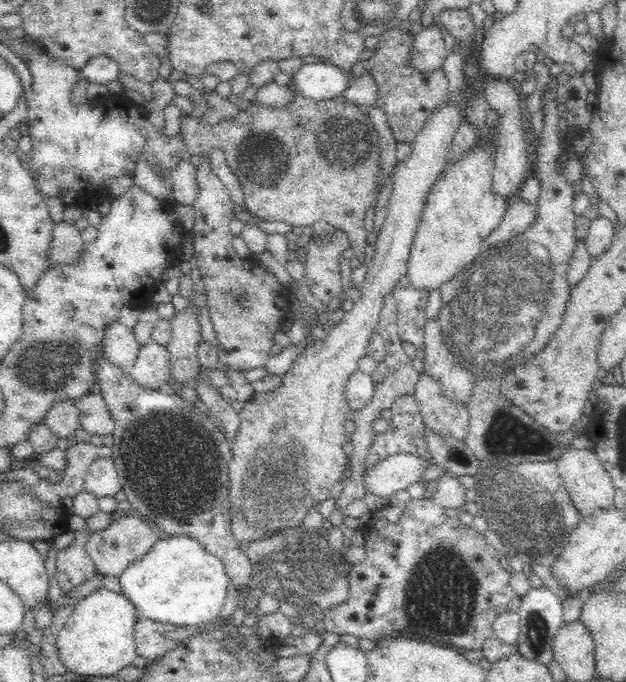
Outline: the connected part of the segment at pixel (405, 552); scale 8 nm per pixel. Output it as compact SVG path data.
M446 472L438 478L434 497L411 499L398 524L379 518L372 526L361 527L365 538L365 560L349 566L348 599L324 611L326 631L375 641L407 636L461 651L478 650L493 636L496 617L508 611L508 604L516 598L510 586L514 570L502 570L500 563L504 561L503 555L484 539L484 533L489 528L480 512L474 516L471 526L463 525L458 518L446 516L444 510L464 507L466 503L466 489L459 482L459 477Z

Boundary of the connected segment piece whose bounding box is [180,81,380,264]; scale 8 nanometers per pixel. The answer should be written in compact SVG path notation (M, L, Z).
M292 81L287 85L293 90L294 102L286 108L263 108L251 104L240 110L236 116L216 126L204 125L191 114L181 116L180 134L186 150L191 155L207 154L212 148L223 150L230 170L238 177L246 208L253 216L265 221L280 221L292 226L304 226L308 231L323 223L343 230L351 248L356 253L357 264L362 264L367 246L364 216L370 206L376 205L376 188L380 174L379 135L364 110L350 102L335 97L332 100L316 102L305 98Z

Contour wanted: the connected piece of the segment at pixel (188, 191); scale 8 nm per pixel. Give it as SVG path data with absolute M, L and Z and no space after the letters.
M181 159L171 169L171 182L171 189L175 198L173 203L192 205L199 191L194 165L190 161Z

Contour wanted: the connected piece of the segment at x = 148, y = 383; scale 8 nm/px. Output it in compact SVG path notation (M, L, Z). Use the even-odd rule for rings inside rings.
M151 340L139 348L139 353L134 364L125 374L132 377L132 381L149 388L165 389L170 378L170 353L164 345Z

